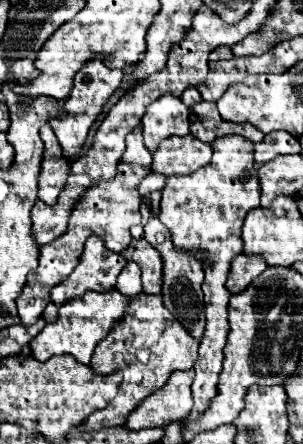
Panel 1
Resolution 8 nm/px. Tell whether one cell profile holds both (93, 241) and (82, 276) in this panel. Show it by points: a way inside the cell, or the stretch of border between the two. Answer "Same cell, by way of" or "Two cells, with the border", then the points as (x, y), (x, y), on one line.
Same cell, by way of (89, 259)

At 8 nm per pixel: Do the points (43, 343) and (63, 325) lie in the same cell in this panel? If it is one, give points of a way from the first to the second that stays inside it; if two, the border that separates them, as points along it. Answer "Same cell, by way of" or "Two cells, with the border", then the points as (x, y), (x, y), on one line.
Same cell, by way of (51, 332)

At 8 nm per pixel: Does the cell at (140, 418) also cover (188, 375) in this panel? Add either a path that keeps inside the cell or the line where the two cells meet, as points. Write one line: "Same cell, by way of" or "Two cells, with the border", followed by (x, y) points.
Same cell, by way of (154, 415), (171, 388)

